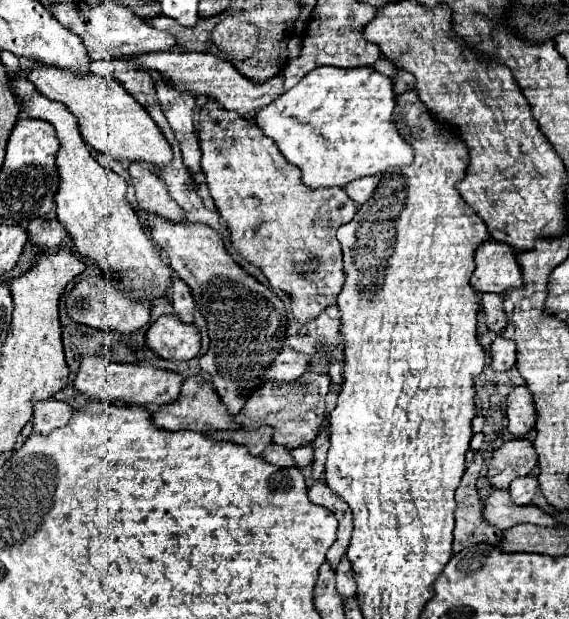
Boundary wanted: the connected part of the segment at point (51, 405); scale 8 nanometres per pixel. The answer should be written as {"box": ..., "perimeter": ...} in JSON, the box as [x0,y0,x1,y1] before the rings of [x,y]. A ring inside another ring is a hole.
{"box":[32,399,74,435],"perimeter":[[[58,399],[40,401],[40,403],[36,403],[36,409],[34,409],[32,427],[34,427],[34,431],[48,435],[52,429],[64,427],[70,421],[72,413],[74,413],[74,409],[66,401],[58,401]]]}

